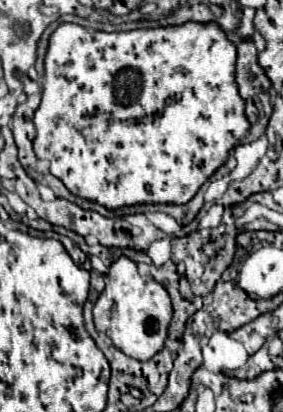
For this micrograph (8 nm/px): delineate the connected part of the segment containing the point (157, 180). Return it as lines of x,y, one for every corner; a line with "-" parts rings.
184,22
178,26
156,26
156,28
140,28
130,32
88,32
78,24
60,24
48,42
48,52
44,58
46,68
46,84
42,92
42,102
34,114
36,138
34,152
40,160
50,162
50,172
62,180
62,184
76,196
100,202
108,210
116,210
122,206
134,204
186,204
194,198
198,188
212,176
216,168
220,168
234,148
236,142
244,138
250,128
250,122
244,114
244,98
238,92
236,84
236,46
228,40
224,30
216,22

